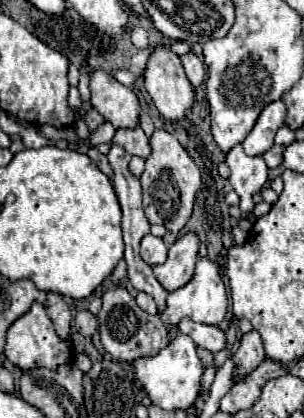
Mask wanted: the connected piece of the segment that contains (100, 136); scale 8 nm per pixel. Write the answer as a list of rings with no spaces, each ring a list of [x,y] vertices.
[[[106,121],[96,133],[92,133],[90,135],[90,143],[94,143],[94,145],[100,145],[100,143],[110,143],[112,139],[114,139],[114,135],[116,135],[116,129]]]

